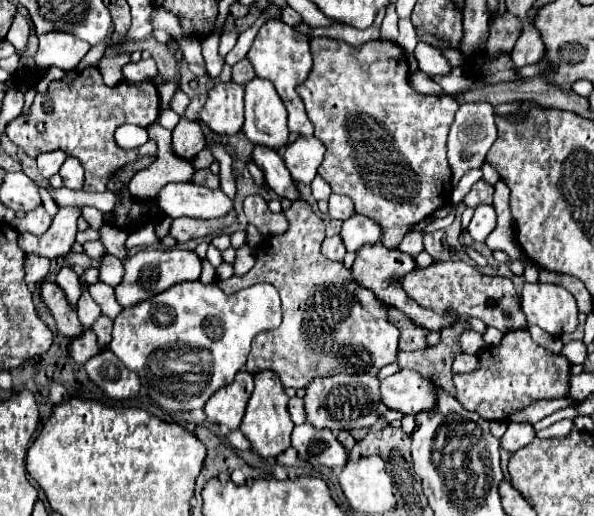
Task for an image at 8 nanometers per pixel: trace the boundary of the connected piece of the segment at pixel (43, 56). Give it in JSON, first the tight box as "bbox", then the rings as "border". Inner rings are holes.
{"bbox":[33,31,91,71],"border":[[[51,31],[39,35],[39,49],[33,59],[41,69],[59,67],[65,71],[73,71],[89,49],[91,45],[83,43],[83,39],[77,39],[75,35]]]}

